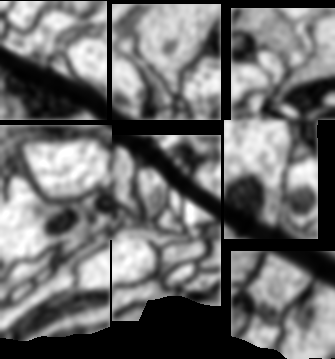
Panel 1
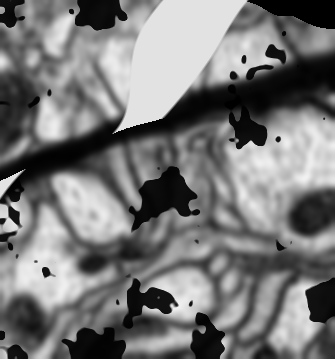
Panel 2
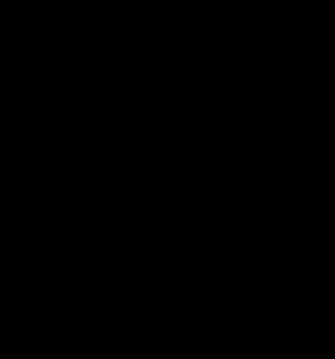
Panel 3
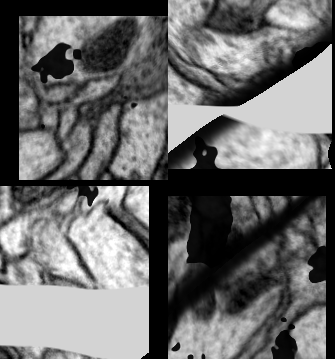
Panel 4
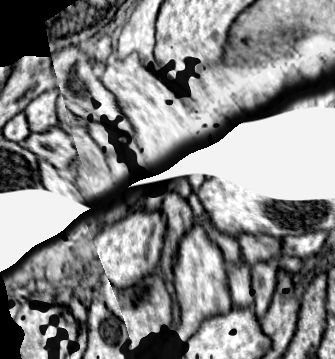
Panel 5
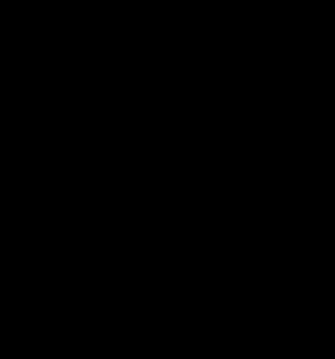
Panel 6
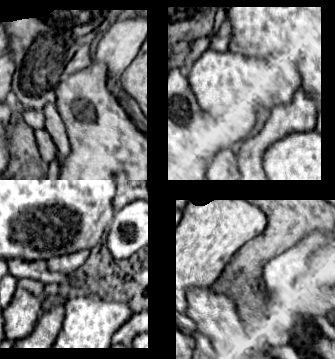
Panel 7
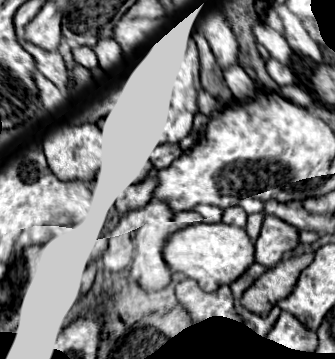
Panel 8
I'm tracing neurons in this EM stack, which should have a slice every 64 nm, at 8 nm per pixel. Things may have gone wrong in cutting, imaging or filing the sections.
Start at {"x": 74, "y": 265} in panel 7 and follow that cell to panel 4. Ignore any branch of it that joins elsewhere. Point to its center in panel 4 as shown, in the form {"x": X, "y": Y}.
{"x": 95, "y": 90}

